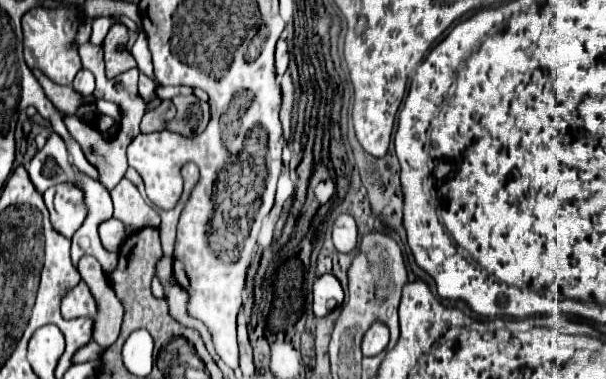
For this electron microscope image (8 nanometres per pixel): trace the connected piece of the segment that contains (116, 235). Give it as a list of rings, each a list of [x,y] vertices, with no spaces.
[[[110,218],[110,220],[102,222],[102,226],[100,226],[100,239],[106,250],[118,252],[120,246],[122,246],[122,242],[126,240],[122,222],[118,222],[116,218]]]

